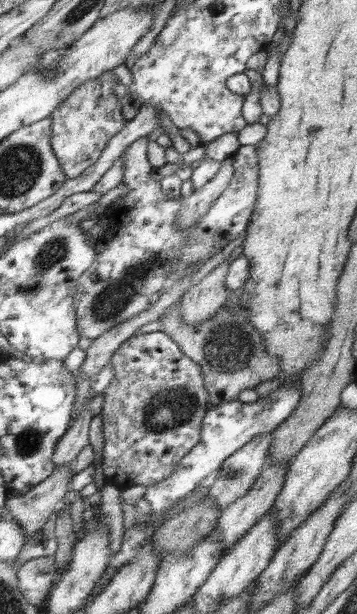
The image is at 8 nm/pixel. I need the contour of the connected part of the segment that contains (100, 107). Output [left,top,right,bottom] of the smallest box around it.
[51,72,128,178]

